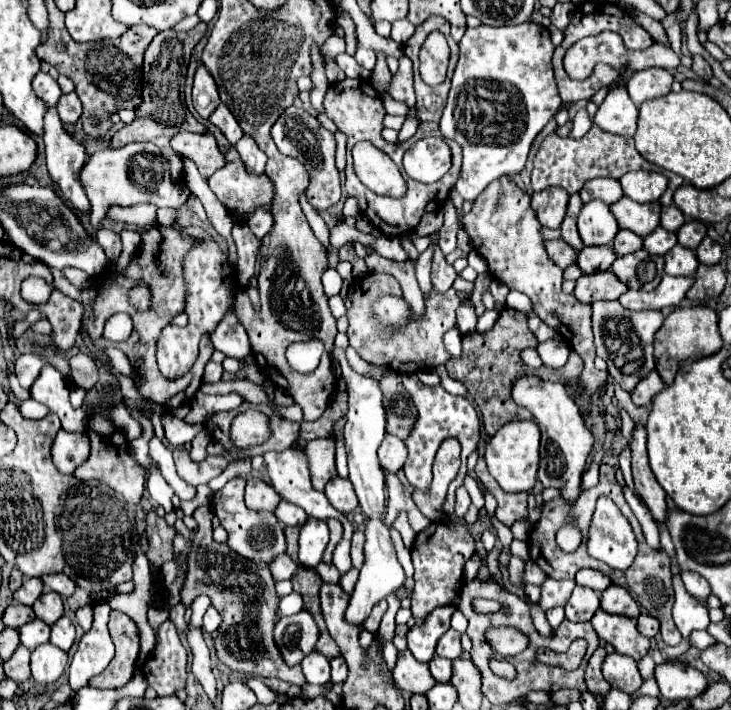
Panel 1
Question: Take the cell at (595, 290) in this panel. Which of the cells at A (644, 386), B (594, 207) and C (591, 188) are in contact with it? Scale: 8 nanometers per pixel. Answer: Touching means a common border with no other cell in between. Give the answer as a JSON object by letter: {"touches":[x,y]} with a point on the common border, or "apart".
{"A":"apart","B":"apart","C":"apart"}

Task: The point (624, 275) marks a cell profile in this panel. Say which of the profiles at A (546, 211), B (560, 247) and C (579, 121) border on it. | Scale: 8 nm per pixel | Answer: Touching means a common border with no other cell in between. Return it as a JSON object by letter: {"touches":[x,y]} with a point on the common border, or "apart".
{"A":"apart","B":"apart","C":"apart"}

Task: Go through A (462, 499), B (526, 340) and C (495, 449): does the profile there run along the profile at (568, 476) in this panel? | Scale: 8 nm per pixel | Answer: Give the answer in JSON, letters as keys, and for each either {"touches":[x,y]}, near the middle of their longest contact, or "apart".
{"A":"apart","B":{"touches":[512,396]},"C":{"touches":[539,447]}}

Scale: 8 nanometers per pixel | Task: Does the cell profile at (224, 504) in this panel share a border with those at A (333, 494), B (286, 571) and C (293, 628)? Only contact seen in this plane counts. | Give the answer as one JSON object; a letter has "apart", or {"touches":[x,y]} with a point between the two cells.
{"A":"apart","B":{"touches":[275,558]},"C":"apart"}

